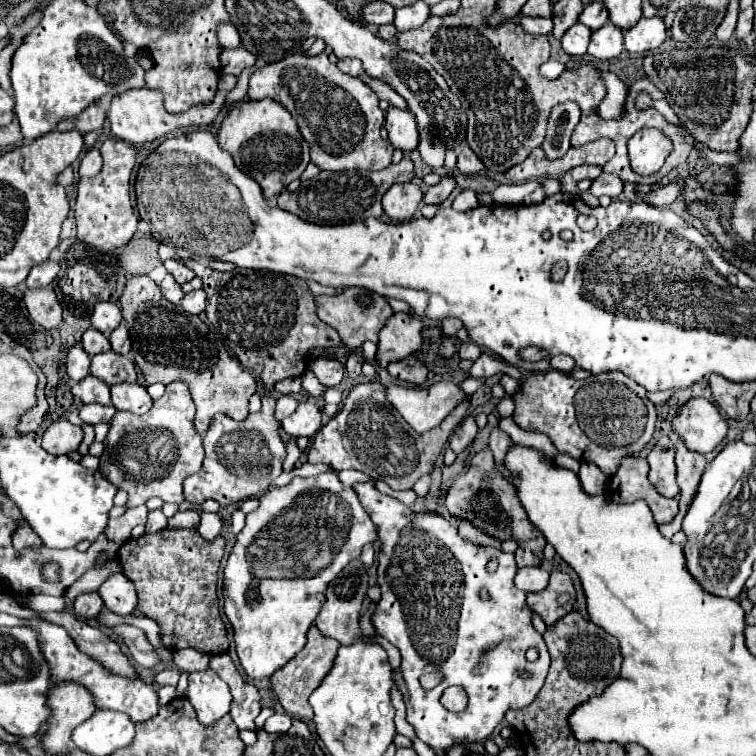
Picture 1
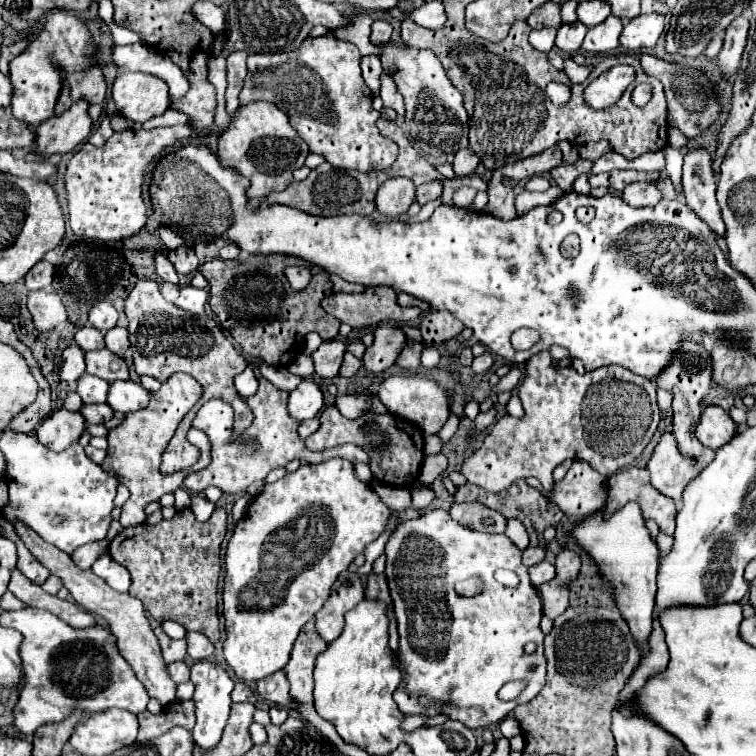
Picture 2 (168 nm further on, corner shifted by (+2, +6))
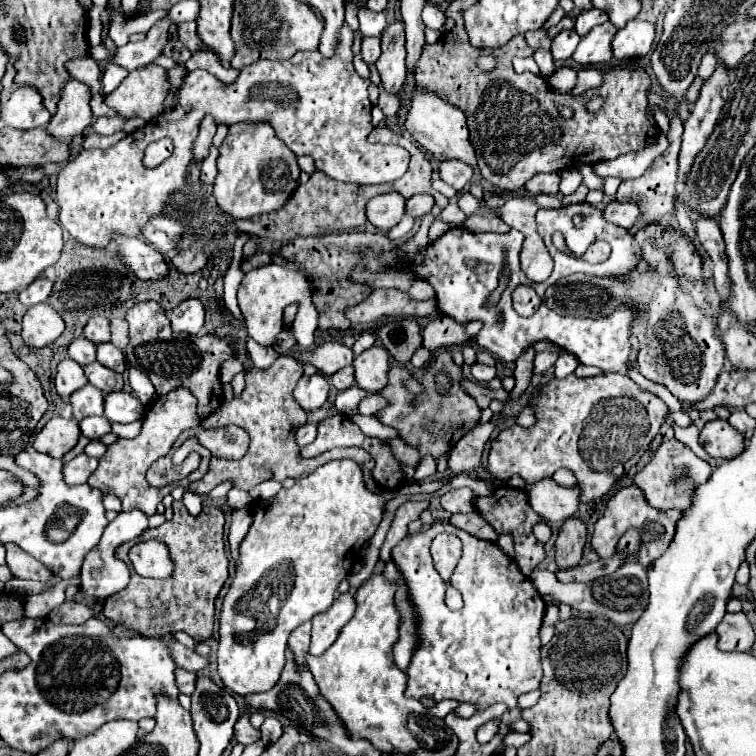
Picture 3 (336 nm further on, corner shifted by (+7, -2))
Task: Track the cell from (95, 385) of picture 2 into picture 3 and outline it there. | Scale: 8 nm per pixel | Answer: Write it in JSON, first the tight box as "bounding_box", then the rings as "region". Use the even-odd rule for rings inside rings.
{"bounding_box":[70,384,104,422],"region":[[[92,384],[76,390],[70,396],[70,402],[74,408],[74,420],[78,422],[86,416],[101,416],[104,413],[104,394],[98,388],[92,388]]]}

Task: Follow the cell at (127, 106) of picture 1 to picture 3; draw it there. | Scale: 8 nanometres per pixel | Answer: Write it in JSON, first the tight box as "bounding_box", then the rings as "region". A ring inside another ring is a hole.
{"bounding_box":[106,64,172,120],"region":[[[148,64],[148,66],[136,68],[134,72],[130,72],[122,80],[122,84],[112,94],[106,96],[106,104],[112,106],[114,110],[118,110],[118,114],[122,118],[138,116],[138,118],[144,118],[144,120],[152,120],[156,114],[160,114],[164,110],[164,100],[166,100],[170,88],[172,88],[172,84],[168,82],[166,68],[156,66],[156,64]]]}

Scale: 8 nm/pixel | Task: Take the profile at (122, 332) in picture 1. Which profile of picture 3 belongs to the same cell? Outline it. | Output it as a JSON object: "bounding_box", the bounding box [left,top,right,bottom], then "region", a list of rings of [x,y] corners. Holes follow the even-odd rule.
{"bounding_box":[98,342,126,372],"region":[[[106,342],[106,344],[98,344],[98,362],[114,372],[124,372],[126,370],[126,360],[124,360],[124,354],[112,344],[112,342]]]}

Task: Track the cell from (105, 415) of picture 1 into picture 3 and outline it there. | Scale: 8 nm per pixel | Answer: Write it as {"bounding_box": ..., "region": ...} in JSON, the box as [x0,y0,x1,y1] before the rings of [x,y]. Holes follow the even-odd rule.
{"bounding_box":[80,416,112,440],"region":[[[88,416],[80,422],[80,430],[86,438],[90,440],[98,440],[102,438],[104,434],[108,434],[112,428],[110,428],[110,422],[104,420],[104,416]]]}

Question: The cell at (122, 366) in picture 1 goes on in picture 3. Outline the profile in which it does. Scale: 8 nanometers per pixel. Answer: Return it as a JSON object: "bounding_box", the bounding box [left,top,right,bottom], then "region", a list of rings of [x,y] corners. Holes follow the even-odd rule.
{"bounding_box":[84,362,122,394],"region":[[[98,362],[84,366],[84,372],[88,376],[88,382],[98,390],[102,390],[104,394],[122,390],[122,376],[114,370],[108,370],[106,366],[100,366]]]}

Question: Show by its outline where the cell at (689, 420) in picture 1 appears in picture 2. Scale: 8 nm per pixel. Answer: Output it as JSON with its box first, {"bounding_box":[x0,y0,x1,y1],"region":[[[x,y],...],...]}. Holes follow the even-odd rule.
{"bounding_box":[695,406,737,450],"region":[[[705,406],[701,412],[701,420],[695,428],[697,440],[711,450],[717,450],[727,444],[735,432],[737,424],[731,420],[729,412],[719,406]]]}

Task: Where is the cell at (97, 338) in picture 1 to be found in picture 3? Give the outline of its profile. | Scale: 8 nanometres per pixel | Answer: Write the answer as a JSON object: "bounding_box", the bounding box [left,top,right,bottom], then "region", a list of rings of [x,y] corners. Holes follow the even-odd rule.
{"bounding_box":[68,338,96,366],"region":[[[76,338],[68,346],[68,354],[80,366],[86,366],[86,364],[92,364],[96,360],[96,346],[90,340],[86,340],[86,338]]]}

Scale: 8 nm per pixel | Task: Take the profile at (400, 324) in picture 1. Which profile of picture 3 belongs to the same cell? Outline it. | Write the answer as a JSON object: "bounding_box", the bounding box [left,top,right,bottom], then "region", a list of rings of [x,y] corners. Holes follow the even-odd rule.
{"bounding_box":[354,346,390,392],"region":[[[372,346],[354,358],[356,384],[366,392],[380,392],[388,384],[390,358],[382,346]]]}

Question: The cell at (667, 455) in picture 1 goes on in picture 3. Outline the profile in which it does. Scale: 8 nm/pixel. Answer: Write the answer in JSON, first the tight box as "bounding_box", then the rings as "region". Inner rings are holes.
{"bounding_box":[634,438,712,512],"region":[[[672,438],[660,444],[652,460],[634,476],[634,486],[638,486],[646,502],[656,510],[676,508],[680,512],[692,506],[692,496],[700,484],[704,484],[712,474],[712,468],[706,460],[698,458],[686,444]]]}

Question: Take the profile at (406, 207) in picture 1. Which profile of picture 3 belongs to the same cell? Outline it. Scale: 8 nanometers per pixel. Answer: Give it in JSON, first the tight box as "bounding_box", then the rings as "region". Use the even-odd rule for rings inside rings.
{"bounding_box":[366,192,404,232],"region":[[[396,192],[374,196],[366,206],[366,216],[372,226],[376,226],[382,232],[388,232],[392,226],[396,226],[404,214],[404,198]]]}

